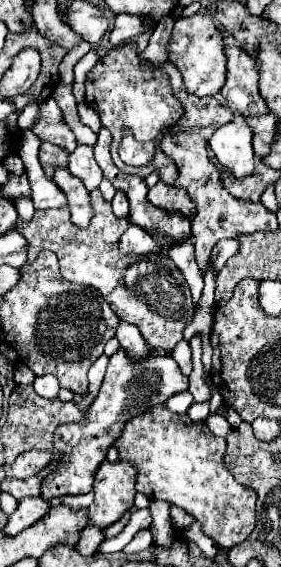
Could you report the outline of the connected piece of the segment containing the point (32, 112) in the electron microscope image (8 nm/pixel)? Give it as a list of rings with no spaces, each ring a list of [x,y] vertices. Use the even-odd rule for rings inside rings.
[[[28,103],[28,105],[18,113],[18,127],[20,127],[20,129],[30,129],[36,119],[38,119],[38,105],[36,105],[36,103]]]

